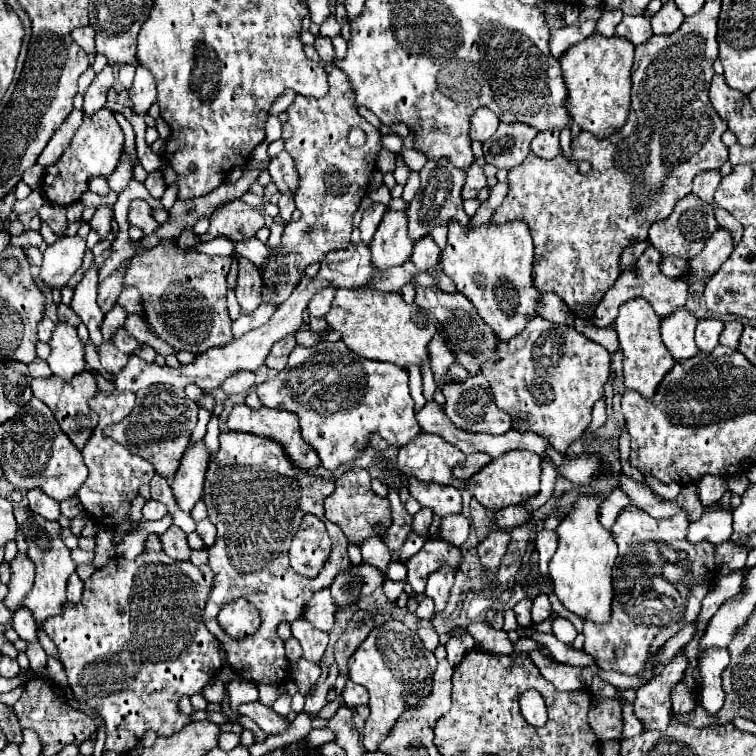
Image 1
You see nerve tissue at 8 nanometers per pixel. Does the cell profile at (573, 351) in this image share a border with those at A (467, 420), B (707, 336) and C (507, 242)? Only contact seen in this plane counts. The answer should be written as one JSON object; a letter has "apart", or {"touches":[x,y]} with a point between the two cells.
{"A":{"touches":[495,400]},"B":"apart","C":{"touches":[520,331]}}

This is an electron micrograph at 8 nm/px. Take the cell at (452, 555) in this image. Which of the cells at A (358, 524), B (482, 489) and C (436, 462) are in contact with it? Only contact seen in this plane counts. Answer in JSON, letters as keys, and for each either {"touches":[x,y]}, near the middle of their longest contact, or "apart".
{"A":"apart","B":"apart","C":"apart"}

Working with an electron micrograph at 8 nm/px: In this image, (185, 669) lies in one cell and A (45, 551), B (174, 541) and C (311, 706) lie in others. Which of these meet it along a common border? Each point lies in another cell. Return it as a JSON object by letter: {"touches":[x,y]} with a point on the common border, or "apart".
{"A":{"touches":[54,615]},"B":{"touches":[166,553]},"C":"apart"}

